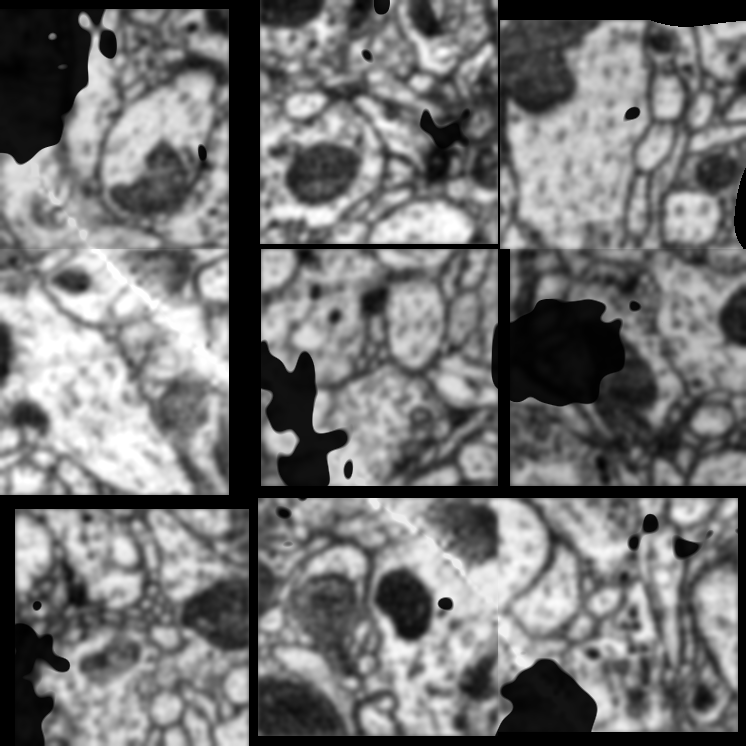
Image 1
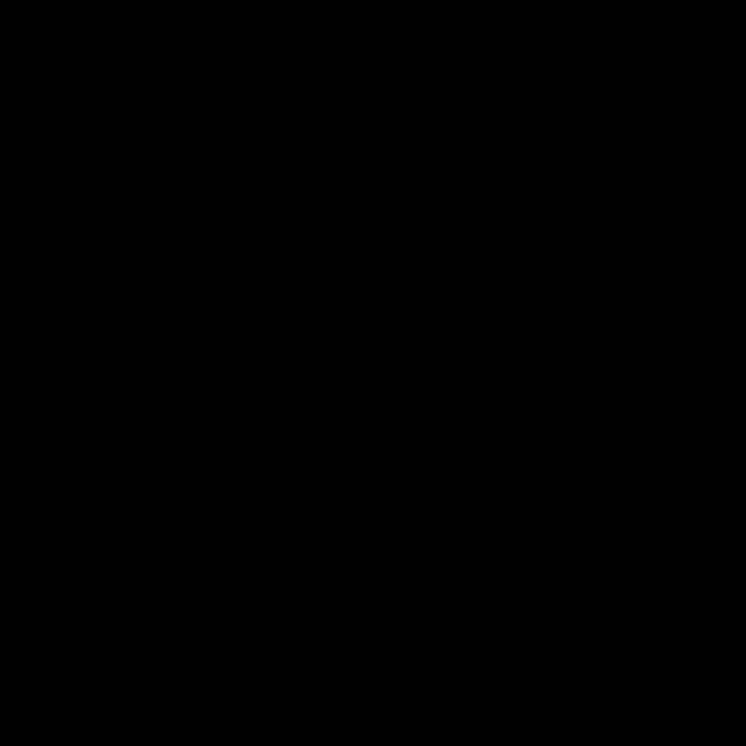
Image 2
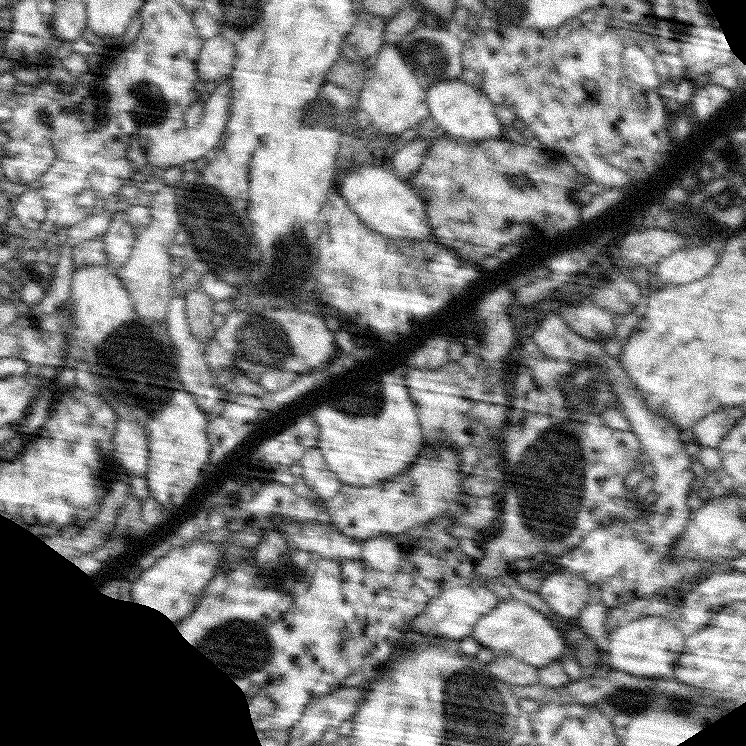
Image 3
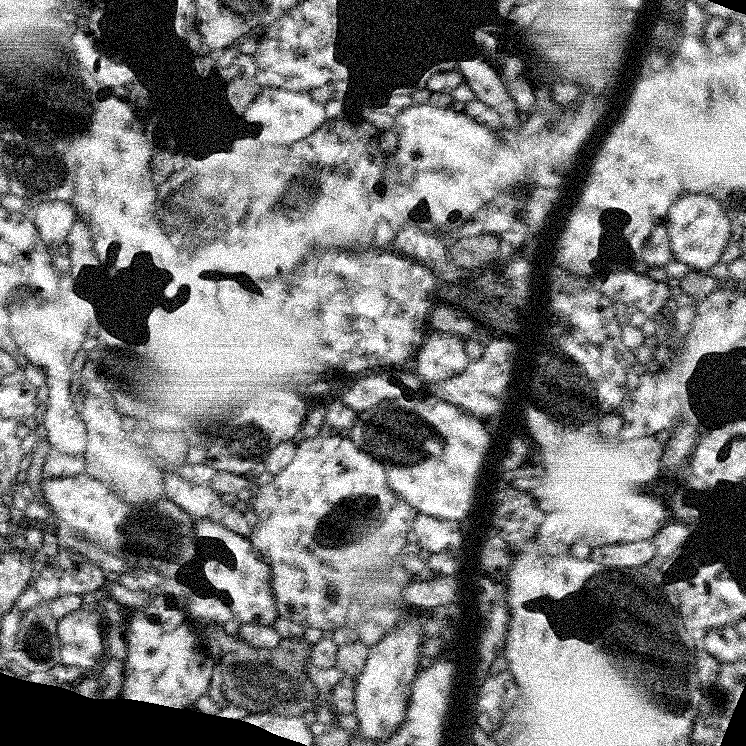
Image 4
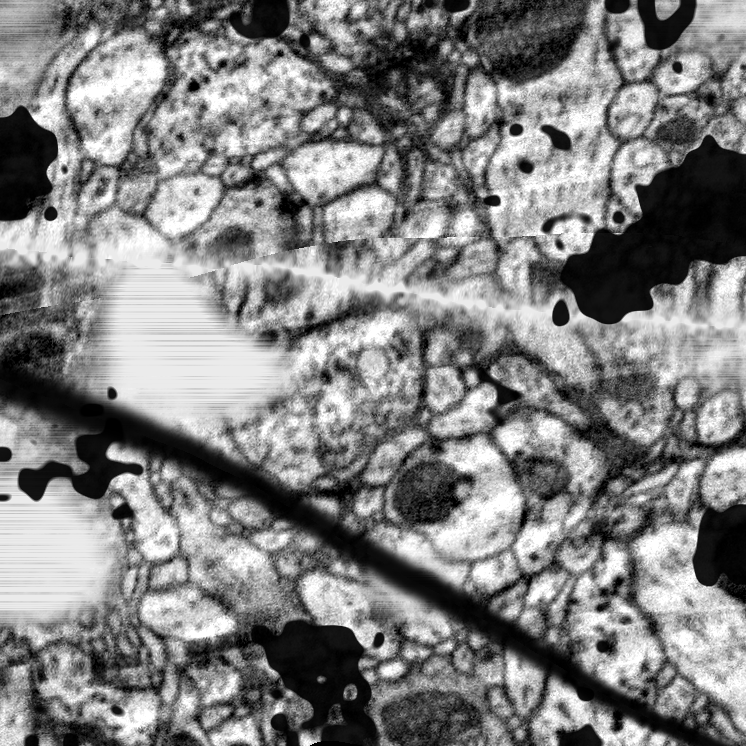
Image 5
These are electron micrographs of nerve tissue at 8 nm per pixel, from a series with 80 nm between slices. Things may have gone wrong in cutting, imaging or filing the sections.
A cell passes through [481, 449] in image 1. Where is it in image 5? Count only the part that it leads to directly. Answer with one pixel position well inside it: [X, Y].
[444, 388]

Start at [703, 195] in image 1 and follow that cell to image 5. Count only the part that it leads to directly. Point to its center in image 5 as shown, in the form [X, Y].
[640, 175]

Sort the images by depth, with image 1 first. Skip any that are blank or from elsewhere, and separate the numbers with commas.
1, 3, 4, 5

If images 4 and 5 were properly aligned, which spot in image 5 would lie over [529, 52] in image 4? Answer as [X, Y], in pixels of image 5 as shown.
[397, 59]

